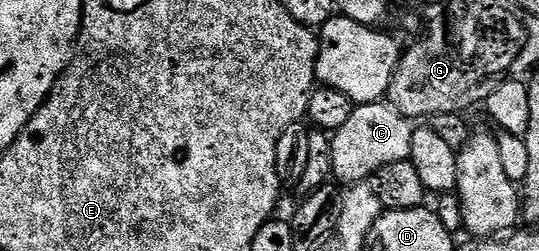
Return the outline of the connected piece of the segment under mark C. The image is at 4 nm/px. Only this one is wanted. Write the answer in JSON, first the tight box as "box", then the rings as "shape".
{"box":[331,101,414,183],"shape":[[[384,101],[372,105],[357,105],[349,121],[331,134],[332,176],[340,183],[367,182],[386,163],[410,158],[410,139],[414,125],[409,118]]]}

